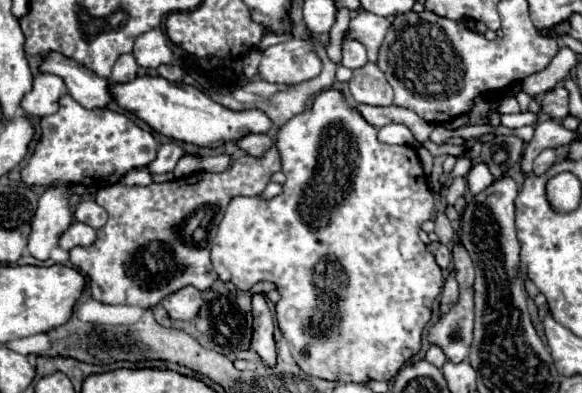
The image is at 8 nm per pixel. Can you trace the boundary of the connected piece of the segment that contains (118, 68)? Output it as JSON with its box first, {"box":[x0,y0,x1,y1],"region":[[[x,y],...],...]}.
{"box":[110,54,138,84],"region":[[[124,54],[120,56],[120,60],[114,64],[112,68],[112,74],[110,74],[110,82],[114,84],[124,84],[124,82],[130,82],[138,76],[138,64],[134,60],[132,54]]]}

